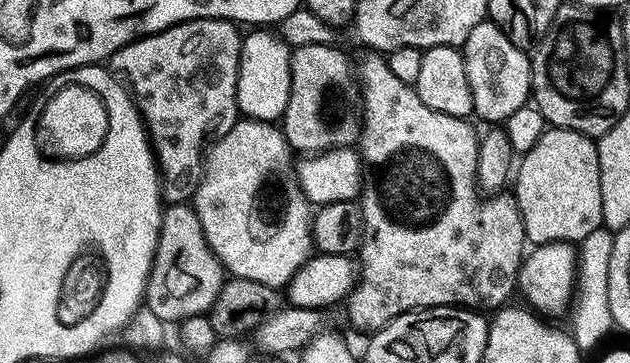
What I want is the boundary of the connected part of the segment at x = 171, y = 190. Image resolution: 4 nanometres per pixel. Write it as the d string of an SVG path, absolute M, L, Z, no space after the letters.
M186 20L129 42L109 57L110 71L121 77L143 118L167 204L185 204L194 197L205 150L240 119L237 70L242 45L240 29L230 20Z

